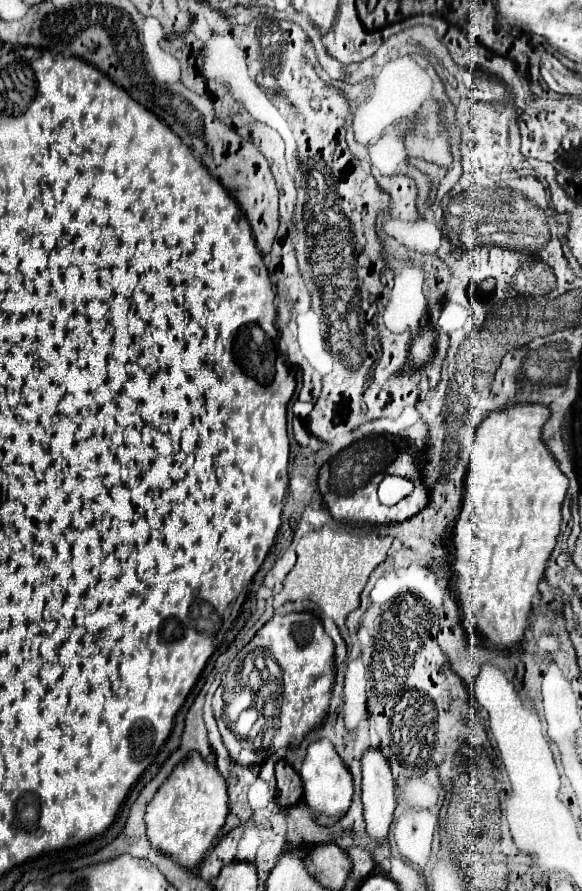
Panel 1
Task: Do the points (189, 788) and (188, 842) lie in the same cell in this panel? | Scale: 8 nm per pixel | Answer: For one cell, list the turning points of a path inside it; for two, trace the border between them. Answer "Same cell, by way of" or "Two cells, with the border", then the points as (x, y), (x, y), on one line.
Same cell, by way of (189, 814)

